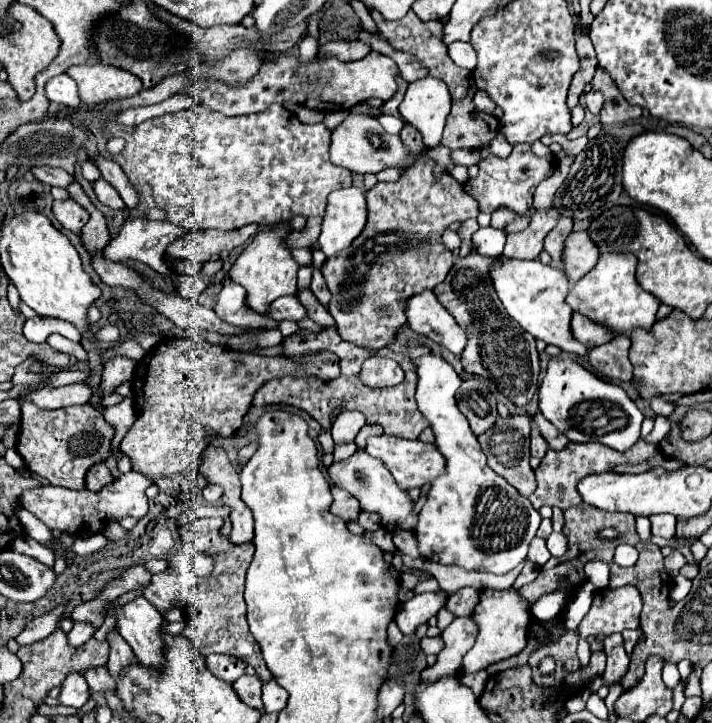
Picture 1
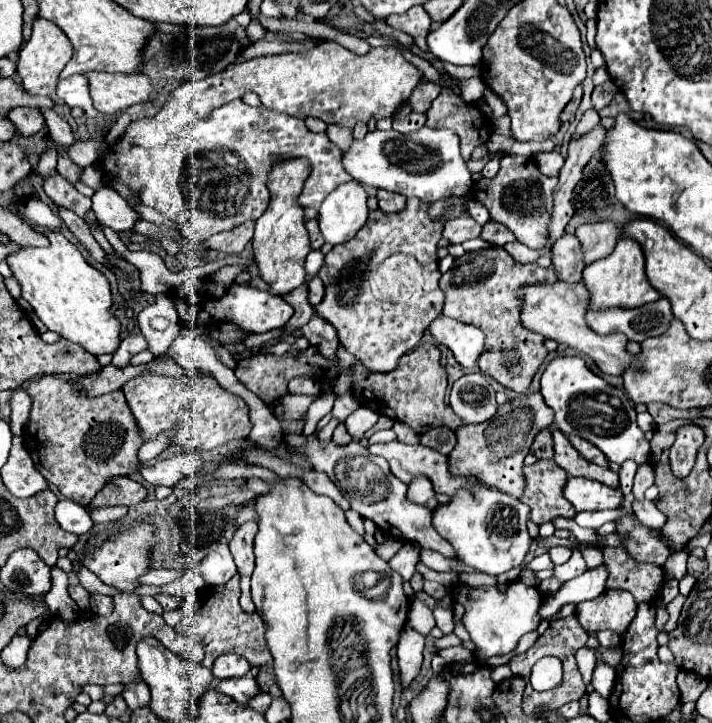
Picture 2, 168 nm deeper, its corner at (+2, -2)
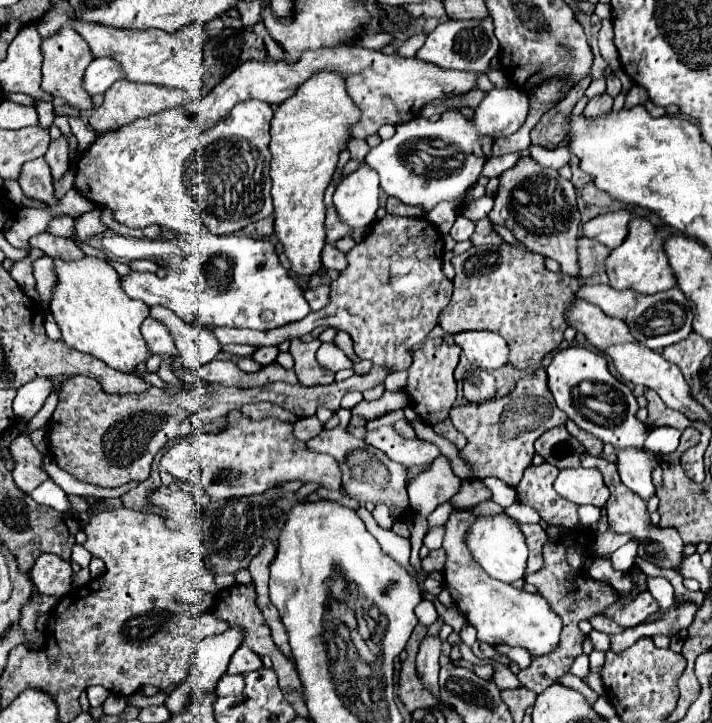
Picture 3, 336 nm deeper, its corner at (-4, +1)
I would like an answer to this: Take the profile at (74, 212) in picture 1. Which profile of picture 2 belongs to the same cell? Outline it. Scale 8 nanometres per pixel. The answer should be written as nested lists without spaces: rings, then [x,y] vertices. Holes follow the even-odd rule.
[[[54,175],[50,179],[44,181],[44,191],[46,195],[54,201],[56,207],[64,207],[64,209],[70,209],[74,211],[78,217],[84,217],[86,211],[90,209],[90,199],[80,195],[74,185],[70,185],[64,177],[60,175]]]

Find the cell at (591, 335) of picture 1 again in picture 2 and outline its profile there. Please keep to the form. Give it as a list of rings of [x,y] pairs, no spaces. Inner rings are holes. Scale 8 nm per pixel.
[[[660,297],[654,303],[648,303],[648,307],[638,309],[604,309],[604,311],[588,311],[586,323],[596,331],[598,335],[610,335],[610,333],[624,333],[630,341],[644,341],[648,337],[662,335],[670,321],[672,321],[670,301],[666,297]]]

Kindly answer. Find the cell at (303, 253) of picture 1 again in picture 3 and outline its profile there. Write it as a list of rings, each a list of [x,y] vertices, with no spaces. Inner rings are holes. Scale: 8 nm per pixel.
[[[326,244],[322,250],[322,264],[324,268],[332,268],[332,270],[342,270],[346,268],[346,254],[340,252],[334,244]]]

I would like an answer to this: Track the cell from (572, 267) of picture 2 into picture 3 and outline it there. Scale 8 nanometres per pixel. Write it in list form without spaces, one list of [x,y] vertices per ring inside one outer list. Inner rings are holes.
[[[590,238],[578,240],[578,254],[580,254],[580,276],[584,284],[608,284],[606,276],[606,256],[610,256],[610,250]]]

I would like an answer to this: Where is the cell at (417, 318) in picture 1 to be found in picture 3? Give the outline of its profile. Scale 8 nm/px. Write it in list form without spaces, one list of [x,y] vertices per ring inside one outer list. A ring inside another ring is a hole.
[[[462,332],[456,334],[454,340],[464,350],[466,358],[484,370],[498,370],[508,364],[510,348],[496,332]]]

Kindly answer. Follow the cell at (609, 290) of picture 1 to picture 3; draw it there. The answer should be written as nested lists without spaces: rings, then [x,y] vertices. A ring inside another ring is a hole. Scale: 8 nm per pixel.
[[[638,216],[630,220],[630,234],[624,240],[624,244],[614,248],[612,254],[608,256],[606,272],[610,278],[610,286],[616,290],[630,288],[642,294],[654,294],[654,292],[662,292],[676,286],[674,272],[670,272],[670,262],[666,260],[664,240],[658,238],[656,228],[646,216]]]

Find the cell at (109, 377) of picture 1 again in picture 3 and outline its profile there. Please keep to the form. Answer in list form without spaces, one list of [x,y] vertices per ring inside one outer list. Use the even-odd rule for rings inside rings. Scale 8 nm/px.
[[[148,316],[142,324],[142,336],[154,354],[170,354],[176,360],[180,360],[180,352],[174,344],[174,338],[170,336],[170,330],[160,320]]]

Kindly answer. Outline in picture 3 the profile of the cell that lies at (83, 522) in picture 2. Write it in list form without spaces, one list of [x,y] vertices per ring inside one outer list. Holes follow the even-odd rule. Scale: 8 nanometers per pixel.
[[[44,480],[36,490],[32,490],[28,494],[30,498],[34,498],[38,504],[46,504],[50,508],[56,508],[60,512],[66,512],[66,514],[72,514],[72,508],[70,508],[70,502],[68,502],[68,496],[66,492],[52,480]]]

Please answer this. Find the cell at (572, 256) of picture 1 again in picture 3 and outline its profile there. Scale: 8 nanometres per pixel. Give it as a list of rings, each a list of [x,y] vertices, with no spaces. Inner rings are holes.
[[[616,210],[616,212],[600,214],[584,224],[582,234],[614,250],[628,236],[628,222],[630,222],[630,210]]]

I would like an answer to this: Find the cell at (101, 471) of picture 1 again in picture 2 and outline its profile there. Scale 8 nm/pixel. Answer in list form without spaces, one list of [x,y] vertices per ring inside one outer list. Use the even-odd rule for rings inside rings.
[[[112,477],[90,501],[90,509],[102,509],[102,507],[114,507],[114,505],[126,505],[132,507],[140,503],[146,497],[146,491],[140,483],[128,479],[128,477]]]

